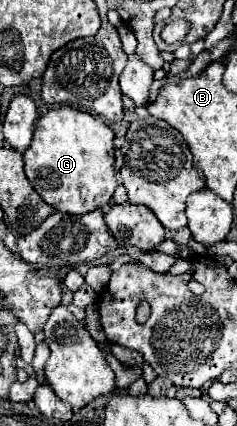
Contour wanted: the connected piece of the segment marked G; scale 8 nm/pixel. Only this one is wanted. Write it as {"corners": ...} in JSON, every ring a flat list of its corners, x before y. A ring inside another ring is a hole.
{"corners":[[70,106,52,108,36,120,34,136,24,156,24,172,32,188,54,210,66,214,86,214,110,204,118,186,114,170,114,132,92,114]]}

